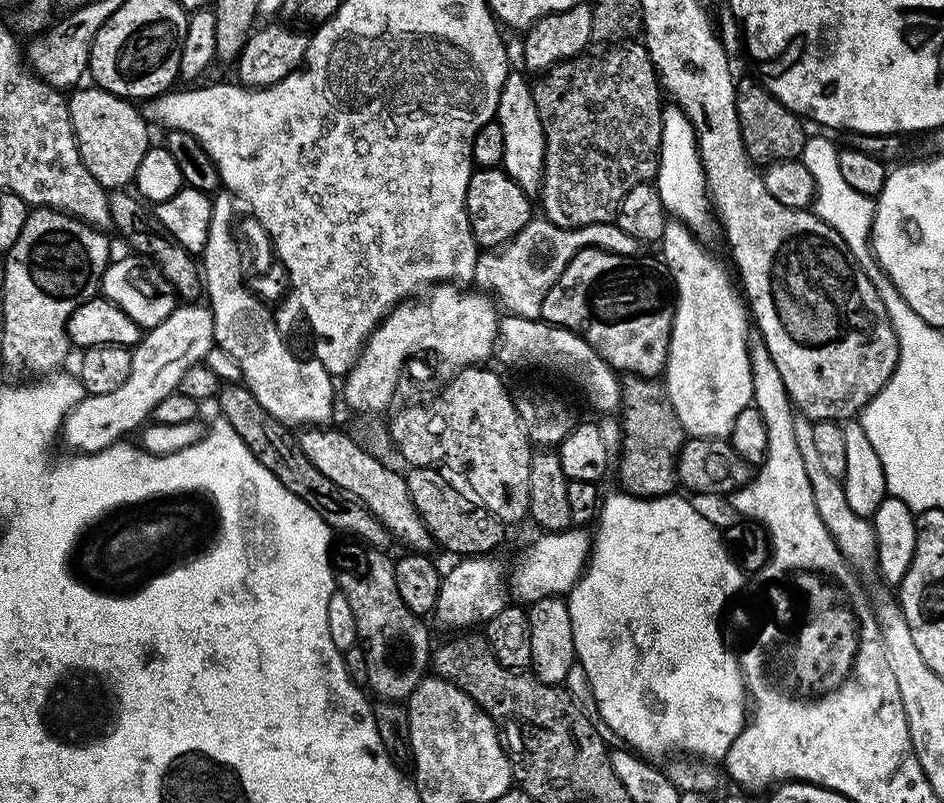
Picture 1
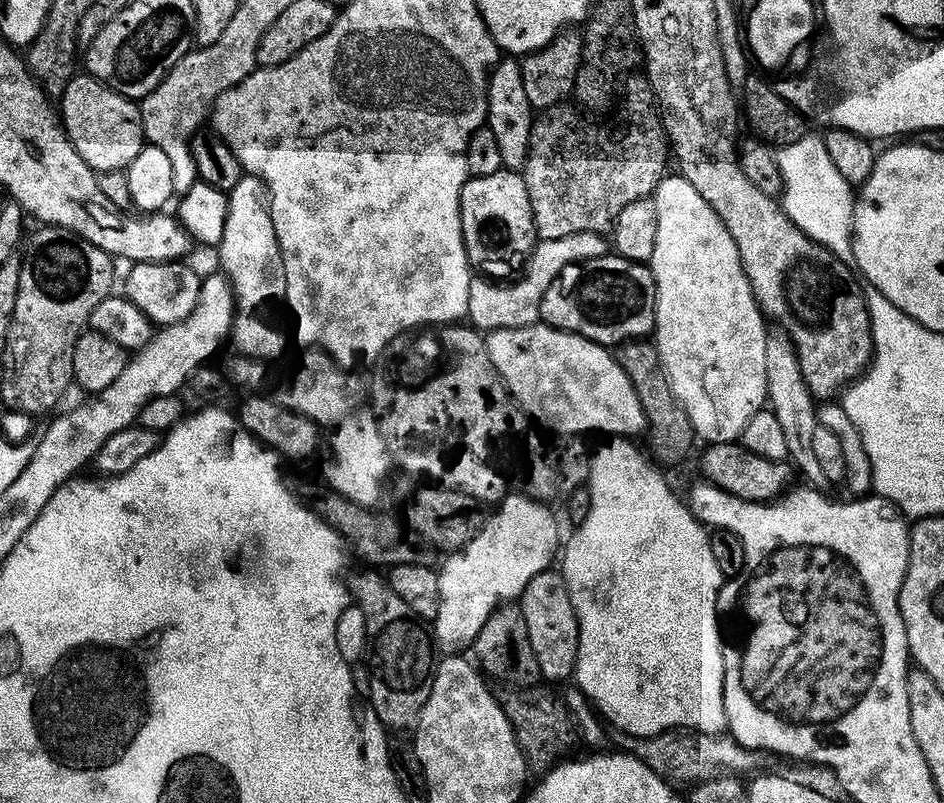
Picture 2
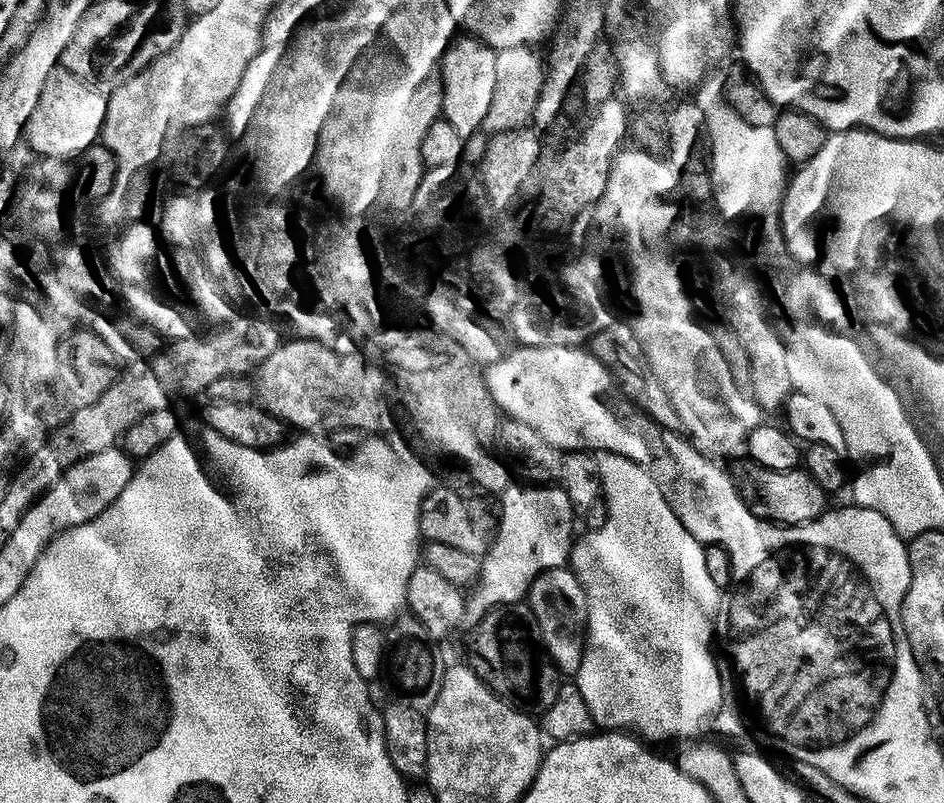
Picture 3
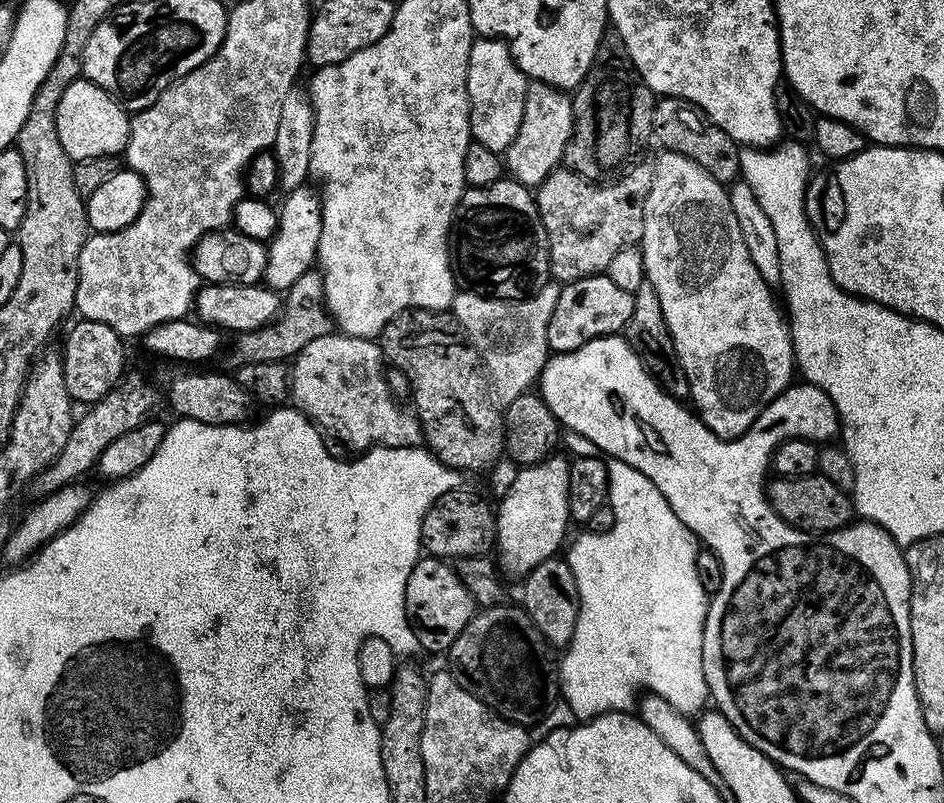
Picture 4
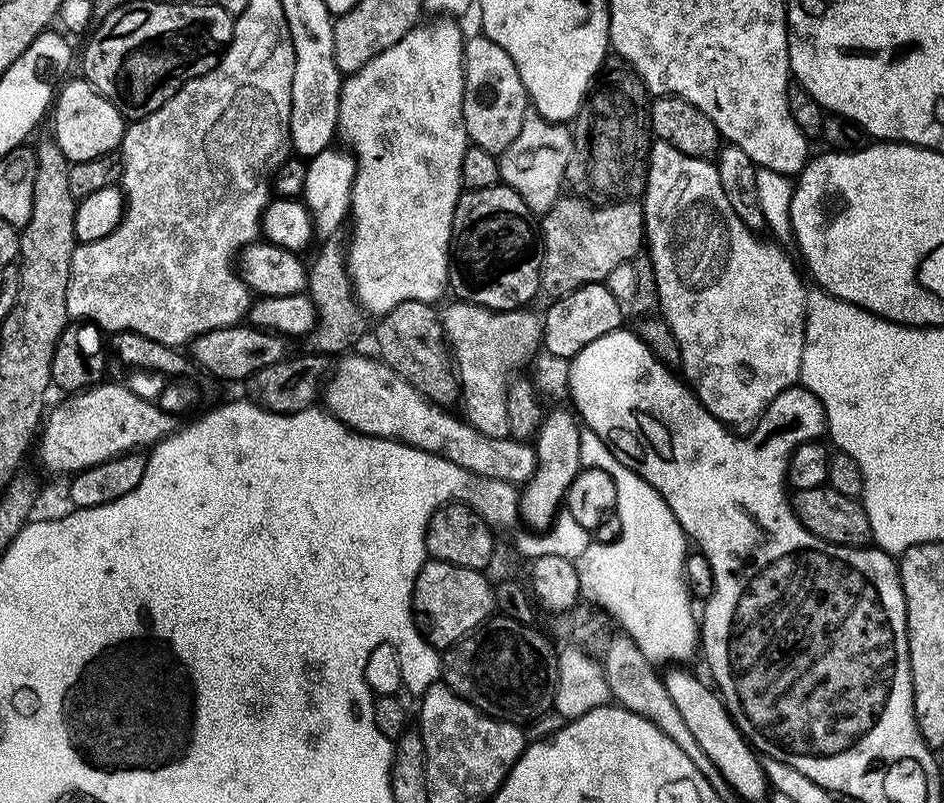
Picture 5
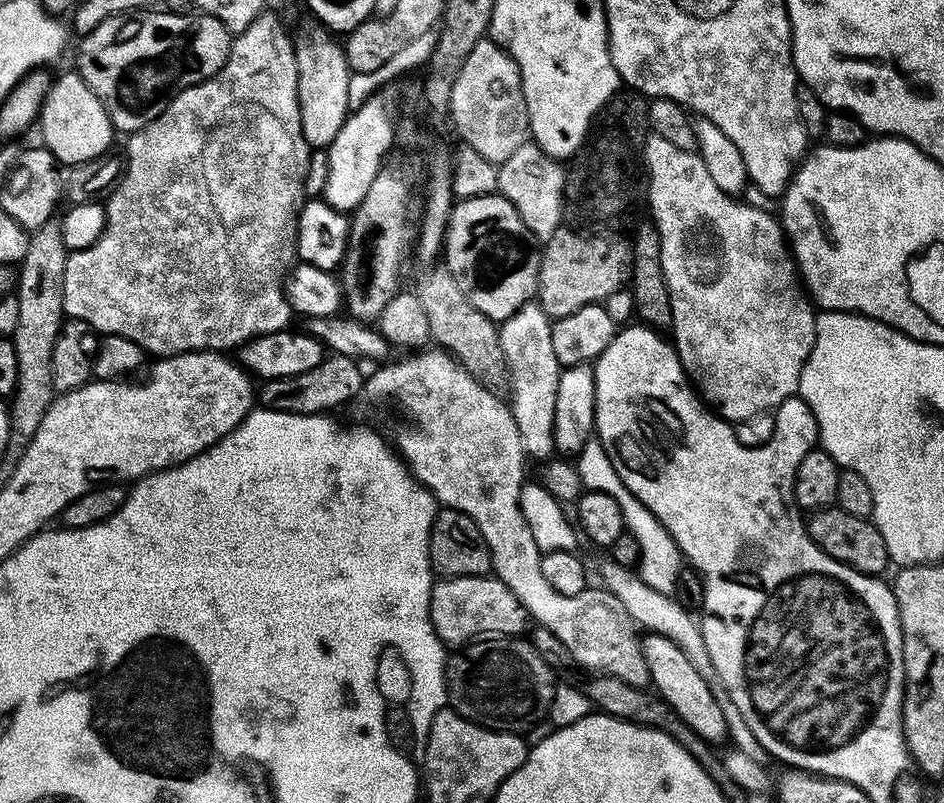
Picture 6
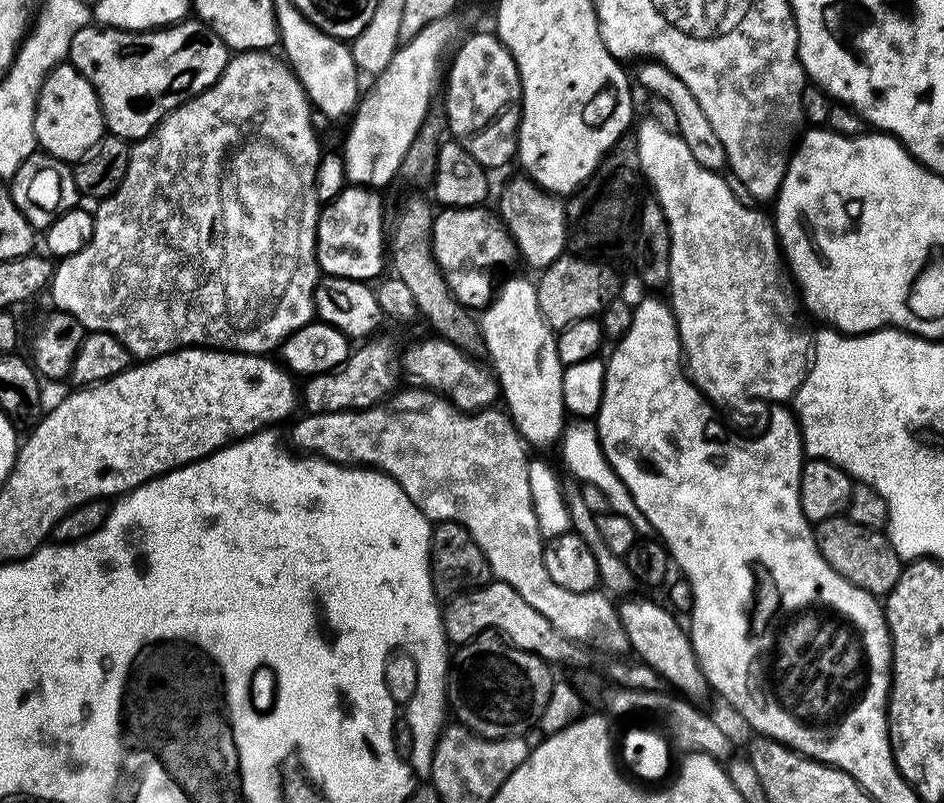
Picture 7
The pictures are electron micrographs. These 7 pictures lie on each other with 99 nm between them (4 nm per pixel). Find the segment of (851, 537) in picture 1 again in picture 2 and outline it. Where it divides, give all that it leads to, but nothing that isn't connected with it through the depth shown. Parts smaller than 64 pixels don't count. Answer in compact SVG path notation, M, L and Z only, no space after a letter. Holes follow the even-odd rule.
M783 334L769 335L766 342L766 397L767 407L771 408L774 418L778 418L786 438L786 450L788 460L797 469L804 471L804 476L809 485L821 490L829 487L826 474L822 474L822 465L818 463L814 454L814 430L817 425L818 404L812 395L812 391L806 386L802 378L800 363L796 357L796 349L791 340Z

